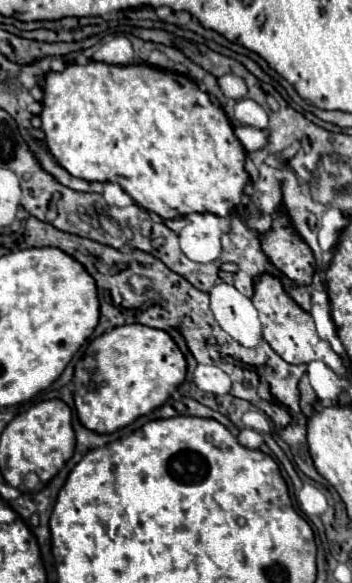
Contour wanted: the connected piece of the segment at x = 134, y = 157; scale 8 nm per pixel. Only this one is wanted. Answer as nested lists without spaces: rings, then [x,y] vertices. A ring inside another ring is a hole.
[[[90,61],[88,65],[76,65],[70,63],[66,65],[64,71],[48,71],[44,77],[44,101],[42,101],[42,113],[40,113],[40,129],[44,131],[44,141],[48,145],[48,151],[52,157],[62,165],[72,177],[80,177],[84,181],[100,181],[100,183],[118,183],[140,207],[146,211],[158,213],[162,219],[176,219],[182,215],[190,213],[214,213],[218,217],[228,217],[230,211],[238,211],[240,207],[240,197],[244,191],[244,185],[248,183],[248,173],[244,169],[244,157],[246,151],[240,145],[240,141],[234,137],[230,121],[226,113],[212,103],[210,95],[204,93],[188,75],[172,73],[166,69],[158,69],[146,63],[132,63],[132,65],[108,65],[108,63],[98,63]]]

